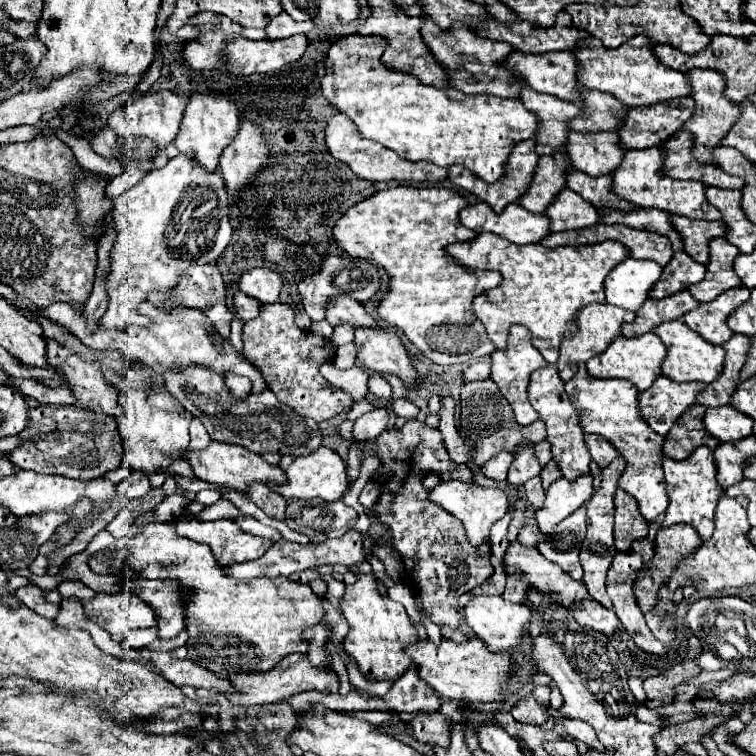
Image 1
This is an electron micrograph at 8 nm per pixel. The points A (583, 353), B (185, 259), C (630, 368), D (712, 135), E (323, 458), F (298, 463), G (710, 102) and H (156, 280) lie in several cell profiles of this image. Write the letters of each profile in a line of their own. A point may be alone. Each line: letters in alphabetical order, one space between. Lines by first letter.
A
B H
C
D G
E F

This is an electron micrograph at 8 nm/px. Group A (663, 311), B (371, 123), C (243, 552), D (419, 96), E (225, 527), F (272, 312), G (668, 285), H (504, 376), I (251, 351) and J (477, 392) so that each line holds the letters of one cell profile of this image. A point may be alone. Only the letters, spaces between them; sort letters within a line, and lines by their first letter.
A
B D
C E
F I
G
H
J

